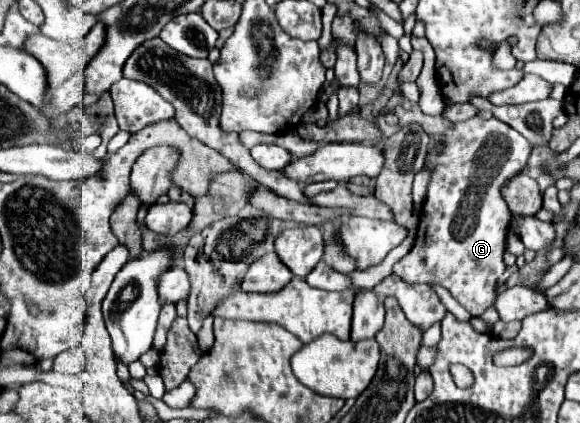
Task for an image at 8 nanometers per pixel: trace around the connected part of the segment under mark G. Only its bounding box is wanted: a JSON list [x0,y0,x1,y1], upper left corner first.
[394,118,532,316]

